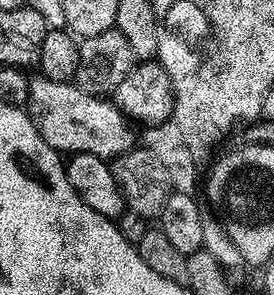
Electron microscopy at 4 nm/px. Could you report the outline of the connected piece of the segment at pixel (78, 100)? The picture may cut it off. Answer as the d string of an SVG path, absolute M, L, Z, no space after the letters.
M37 74L29 84L28 115L32 116L43 142L59 154L86 152L109 162L135 147L134 125L112 99L92 96L73 82L51 82Z

